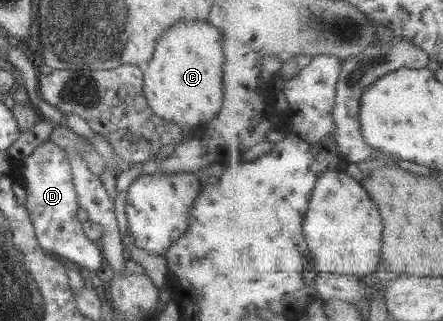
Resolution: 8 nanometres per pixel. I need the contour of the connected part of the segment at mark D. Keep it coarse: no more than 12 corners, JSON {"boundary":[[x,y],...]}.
{"boundary":[[47,140],[20,163],[39,247],[89,272],[83,235],[71,167]]}

